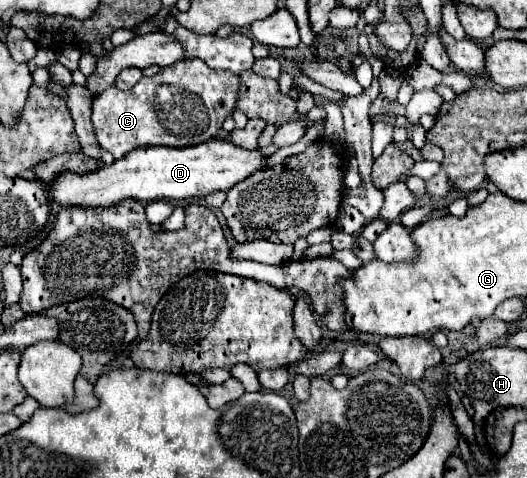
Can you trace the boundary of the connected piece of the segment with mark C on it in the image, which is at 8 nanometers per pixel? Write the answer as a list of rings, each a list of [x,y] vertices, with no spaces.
[[[201,59],[177,61],[177,65],[169,65],[153,77],[141,77],[129,91],[111,85],[105,93],[95,95],[91,111],[95,137],[115,159],[121,159],[143,145],[199,145],[213,139],[225,117],[233,113],[237,89],[239,77],[229,71],[213,71]]]

